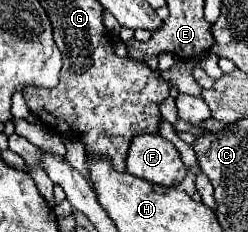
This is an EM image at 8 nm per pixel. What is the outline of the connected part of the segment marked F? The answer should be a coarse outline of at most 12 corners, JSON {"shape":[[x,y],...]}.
{"shape":[[159,134],[133,138],[127,172],[177,186],[187,168],[173,142]]}

